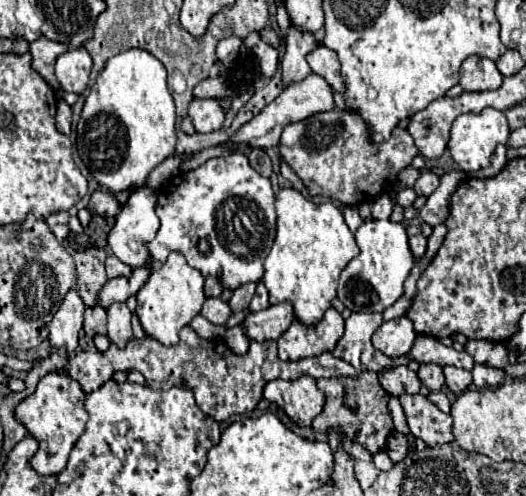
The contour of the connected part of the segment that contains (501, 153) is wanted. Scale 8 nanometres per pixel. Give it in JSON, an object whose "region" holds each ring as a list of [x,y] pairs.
{"region":[[[497,145],[495,153],[493,153],[493,157],[491,157],[491,165],[485,167],[485,169],[473,171],[473,173],[469,173],[469,175],[481,177],[481,179],[485,179],[485,177],[495,177],[495,175],[505,167],[505,163],[507,163],[507,145]]]}

